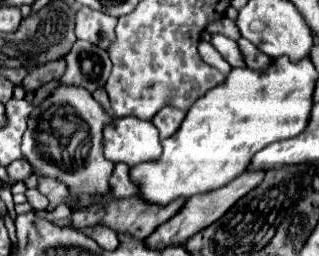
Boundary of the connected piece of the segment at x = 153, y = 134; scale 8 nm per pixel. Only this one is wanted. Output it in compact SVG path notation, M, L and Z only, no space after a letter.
M133 116L115 118L113 126L105 128L105 156L127 166L157 160L161 156L159 132L151 122Z

